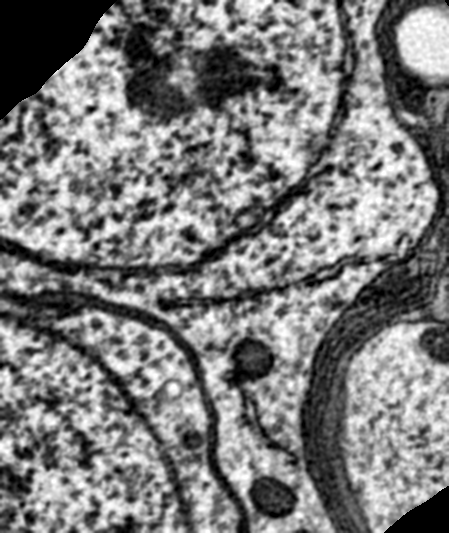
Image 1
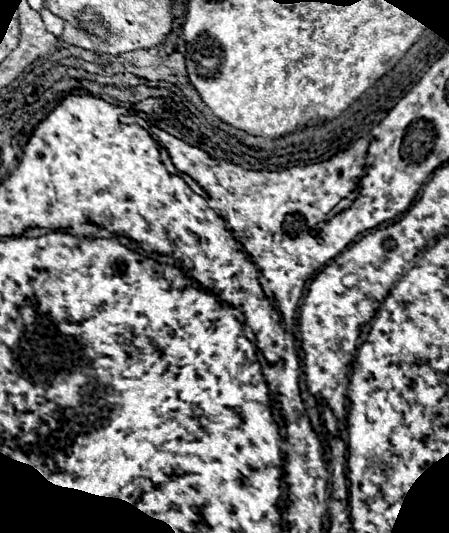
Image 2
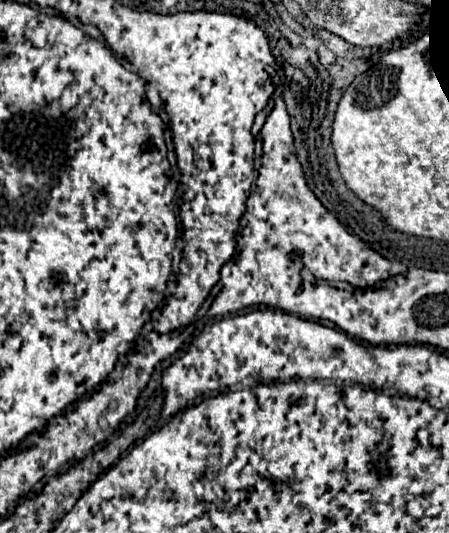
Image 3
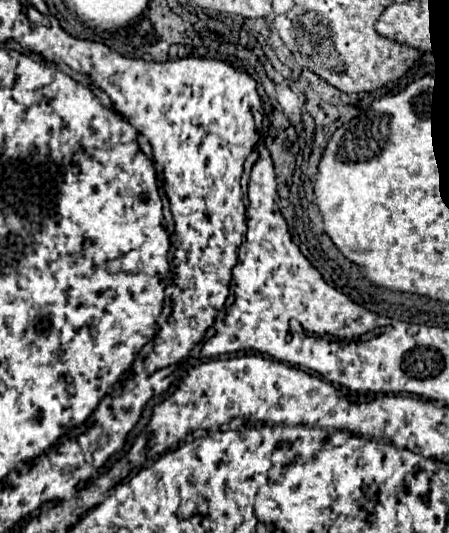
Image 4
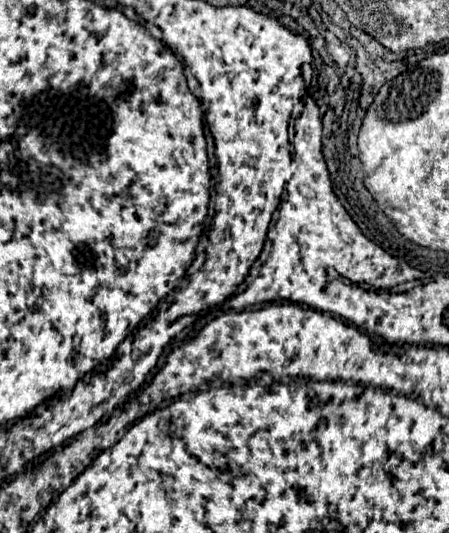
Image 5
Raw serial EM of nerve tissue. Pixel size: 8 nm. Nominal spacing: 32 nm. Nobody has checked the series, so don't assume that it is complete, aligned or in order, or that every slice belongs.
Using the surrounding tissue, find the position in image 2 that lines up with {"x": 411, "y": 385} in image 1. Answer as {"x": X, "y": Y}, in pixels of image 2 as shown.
{"x": 259, "y": 64}

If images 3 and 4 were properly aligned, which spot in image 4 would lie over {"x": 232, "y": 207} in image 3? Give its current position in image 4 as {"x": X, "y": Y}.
{"x": 226, "y": 257}

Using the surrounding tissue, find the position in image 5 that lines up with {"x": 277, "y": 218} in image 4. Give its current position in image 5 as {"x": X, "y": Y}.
{"x": 324, "y": 166}

